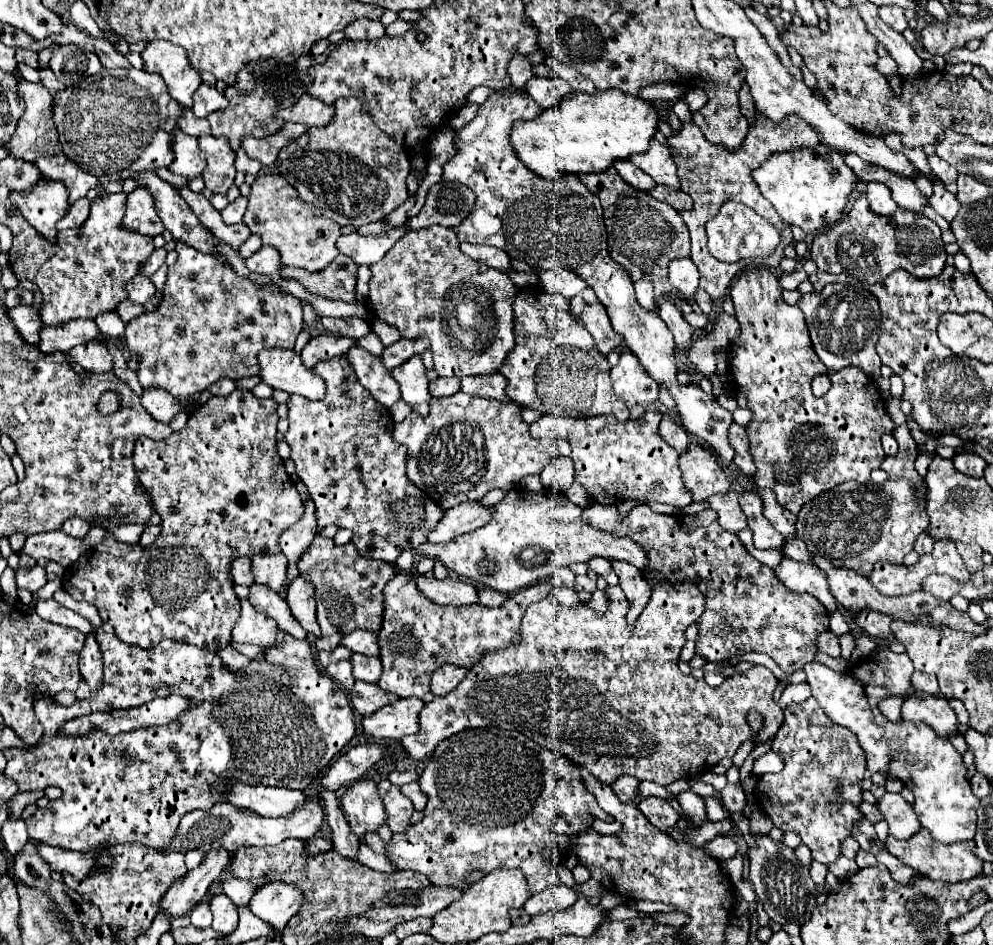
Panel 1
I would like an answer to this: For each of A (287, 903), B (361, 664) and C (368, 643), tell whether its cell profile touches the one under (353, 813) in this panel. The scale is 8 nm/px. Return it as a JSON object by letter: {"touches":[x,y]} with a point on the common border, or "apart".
{"A":"apart","B":"apart","C":"apart"}

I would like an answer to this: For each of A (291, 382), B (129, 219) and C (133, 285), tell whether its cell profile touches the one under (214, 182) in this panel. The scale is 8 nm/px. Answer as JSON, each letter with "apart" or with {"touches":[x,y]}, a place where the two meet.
{"A":"apart","B":"apart","C":"apart"}

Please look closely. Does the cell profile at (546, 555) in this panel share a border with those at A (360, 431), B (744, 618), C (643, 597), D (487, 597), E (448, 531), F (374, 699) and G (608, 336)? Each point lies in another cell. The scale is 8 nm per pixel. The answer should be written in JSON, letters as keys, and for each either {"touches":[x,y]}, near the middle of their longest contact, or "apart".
{"A":{"touches":[420,545]},"B":{"touches":[619,535]},"C":{"touches":[630,563]},"D":{"touches":[497,590]},"E":{"touches":[465,532]},"F":"apart","G":"apart"}

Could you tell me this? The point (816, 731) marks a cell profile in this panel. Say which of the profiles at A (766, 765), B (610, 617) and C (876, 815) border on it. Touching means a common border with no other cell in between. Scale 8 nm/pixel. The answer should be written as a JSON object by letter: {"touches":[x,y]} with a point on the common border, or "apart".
{"A":{"touches":[774,772]},"B":{"touches":[782,722]},"C":{"touches":[860,810]}}

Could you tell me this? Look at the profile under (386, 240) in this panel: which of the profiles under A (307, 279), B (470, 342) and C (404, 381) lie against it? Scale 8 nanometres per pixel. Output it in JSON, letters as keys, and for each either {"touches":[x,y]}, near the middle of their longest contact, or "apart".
{"A":{"touches":[350,258]},"B":{"touches":[389,249]},"C":"apart"}

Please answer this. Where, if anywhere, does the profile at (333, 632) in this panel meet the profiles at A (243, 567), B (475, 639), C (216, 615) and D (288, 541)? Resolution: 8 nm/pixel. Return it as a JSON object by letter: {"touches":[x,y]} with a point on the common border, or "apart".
{"A":"apart","B":{"touches":[383,601]},"C":"apart","D":{"touches":[303,552]}}

